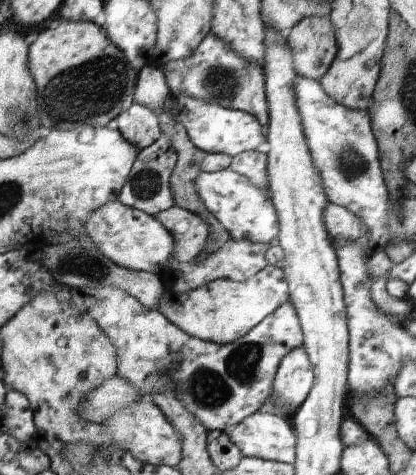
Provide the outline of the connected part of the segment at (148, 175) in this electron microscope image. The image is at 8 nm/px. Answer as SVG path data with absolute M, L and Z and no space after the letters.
M162 133L155 143L146 147L145 151L135 158L131 173L119 192L118 200L127 207L144 211L152 216L173 207L174 197L170 188L170 175L175 167L176 159L177 152L174 147L171 147L169 138Z

